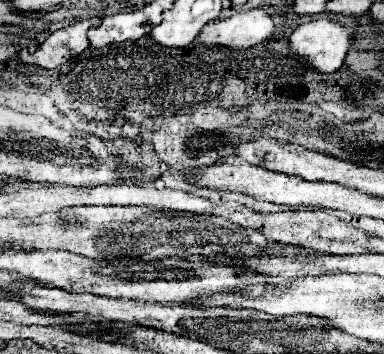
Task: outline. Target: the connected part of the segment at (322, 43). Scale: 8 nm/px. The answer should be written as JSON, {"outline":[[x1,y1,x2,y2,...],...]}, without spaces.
{"outline":[[325,16,297,26,289,42,293,54,303,56,315,70,325,74,339,70,351,48,349,30]]}

